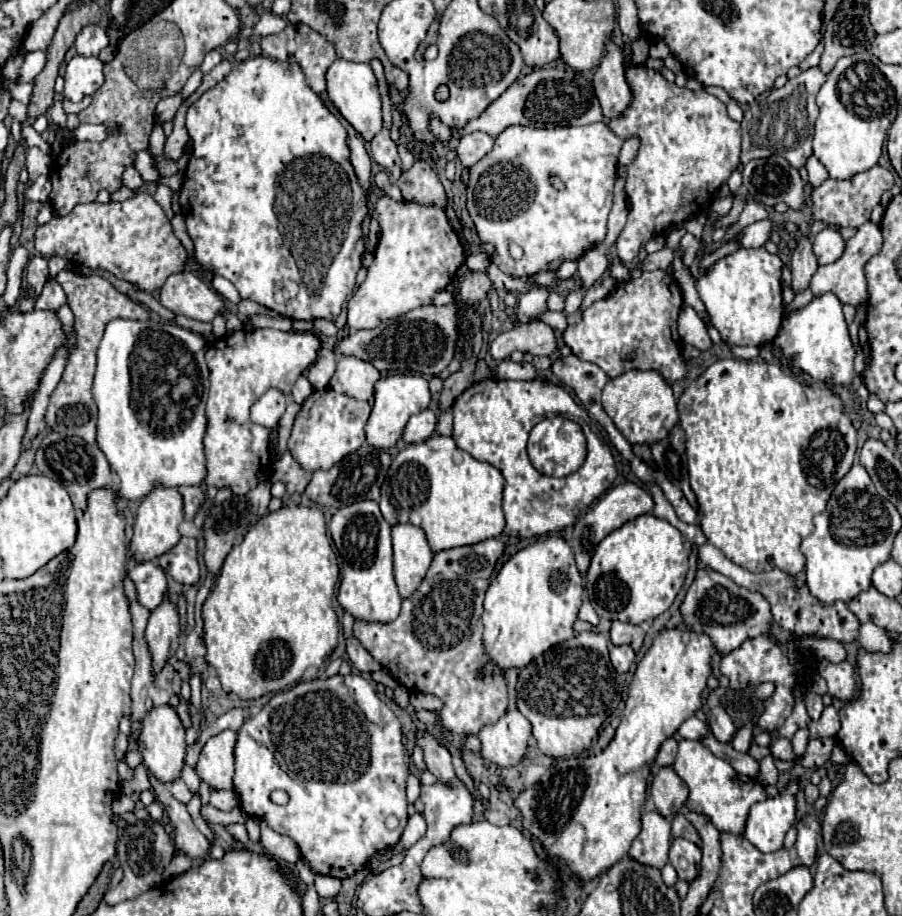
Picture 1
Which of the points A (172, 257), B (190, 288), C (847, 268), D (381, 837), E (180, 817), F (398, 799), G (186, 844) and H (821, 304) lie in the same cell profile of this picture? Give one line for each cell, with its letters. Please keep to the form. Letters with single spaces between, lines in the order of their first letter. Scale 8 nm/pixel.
A
B
C
D F
E G
H

